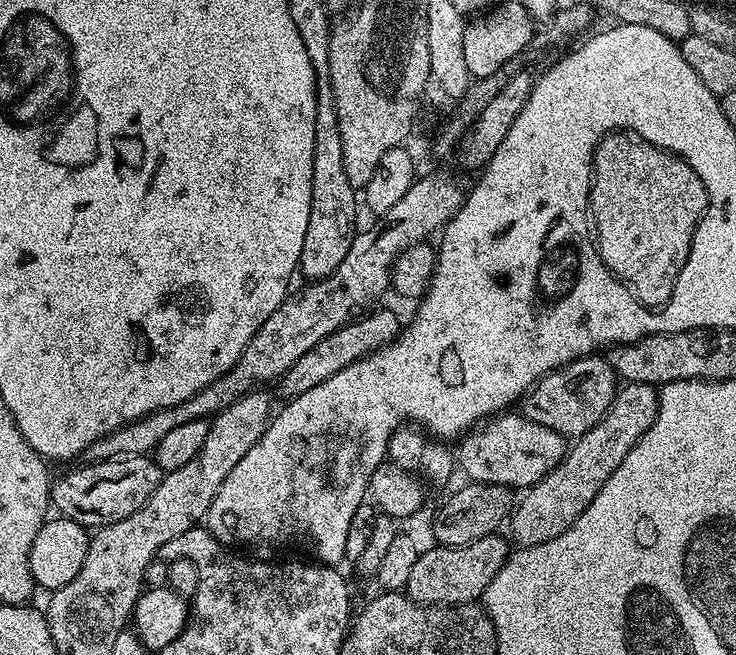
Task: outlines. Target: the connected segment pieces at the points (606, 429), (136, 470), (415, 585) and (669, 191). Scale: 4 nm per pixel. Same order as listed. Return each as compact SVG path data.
M625 383L617 391L610 410L598 422L598 426L579 437L573 443L576 445L573 448L571 445L565 451L564 461L527 489L521 495L524 496L521 500L519 497L510 517L511 539L516 539L520 548L550 542L550 538L558 538L558 534L562 534L579 516L583 516L586 506L594 502L598 490L602 490L610 474L616 473L622 458L626 458L638 438L650 430L659 405L657 385Z
M121 456L110 460L84 462L81 468L68 472L50 488L50 504L65 520L73 520L89 530L130 518L160 485L162 470L148 456Z
M493 534L486 538L478 538L478 542L470 542L466 546L454 546L453 548L431 546L432 548L427 549L425 547L421 551L418 562L414 562L414 570L410 574L410 582L406 589L407 595L420 604L471 604L479 601L484 595L486 586L490 586L494 574L502 570L504 561L510 555L509 541L507 539L504 541L502 537L503 535Z
M623 130L609 132L603 136L600 143L596 145L596 152L592 156L592 188L588 191L588 206L590 209L590 220L594 225L594 239L596 247L600 249L600 257L604 267L609 268L619 280L624 281L632 289L633 296L637 296L642 303L649 308L656 310L668 303L672 297L674 286L682 274L682 266L686 266L686 258L690 254L692 239L696 233L698 222L704 216L708 208L708 191L704 185L704 180L698 178L698 174L687 162L674 152L666 152L662 148L655 148L653 144L647 144L635 134L629 134Z

